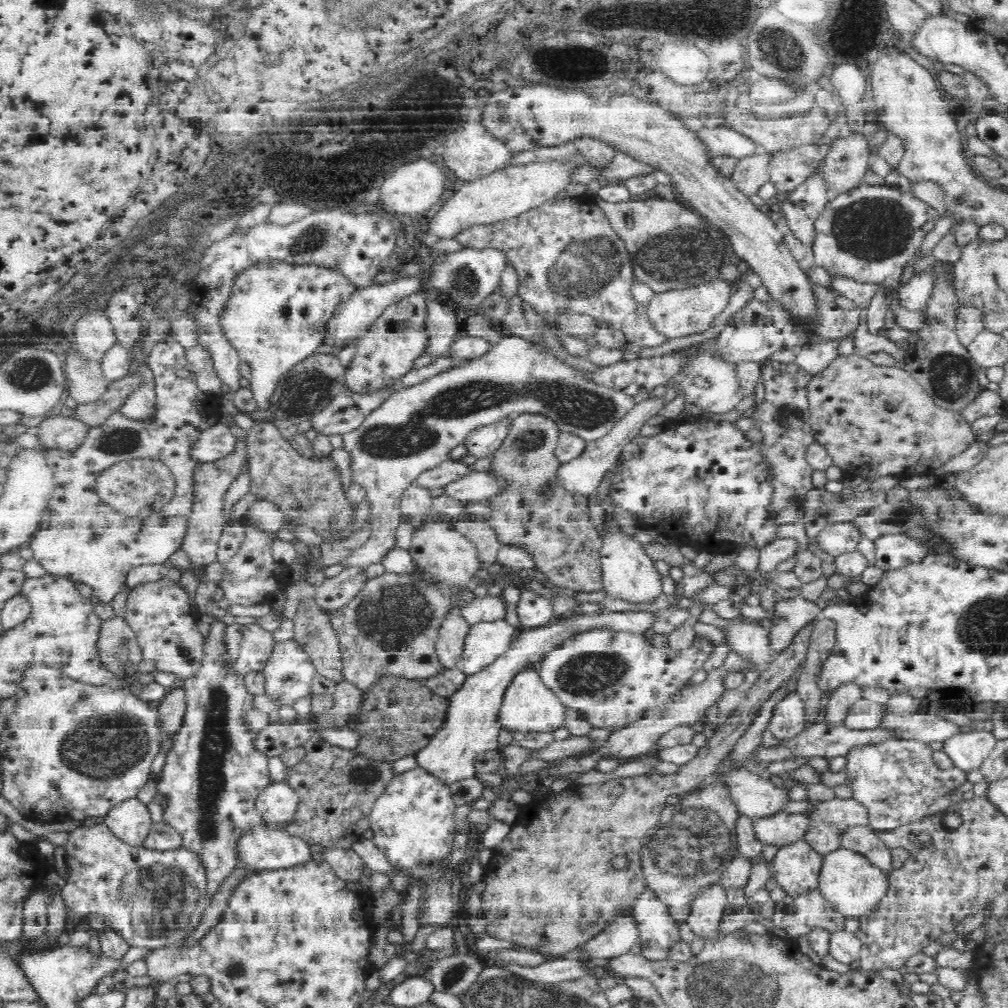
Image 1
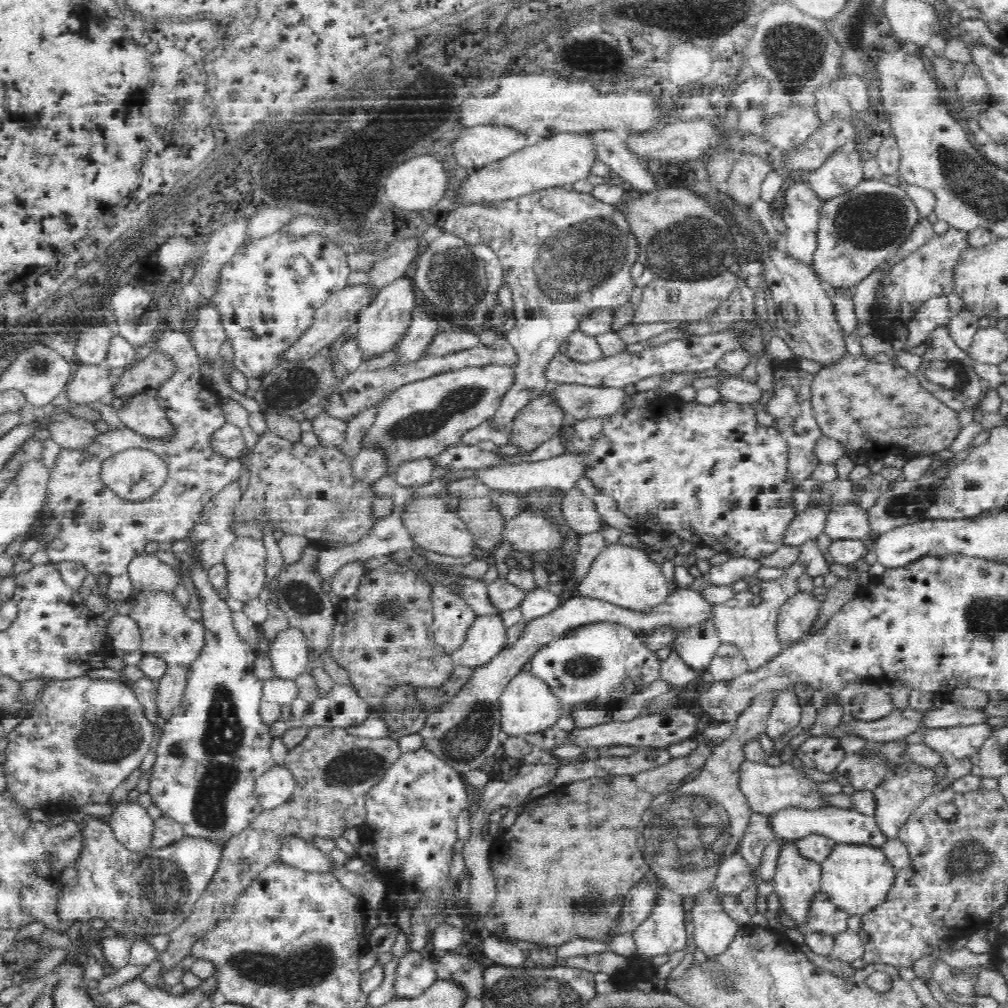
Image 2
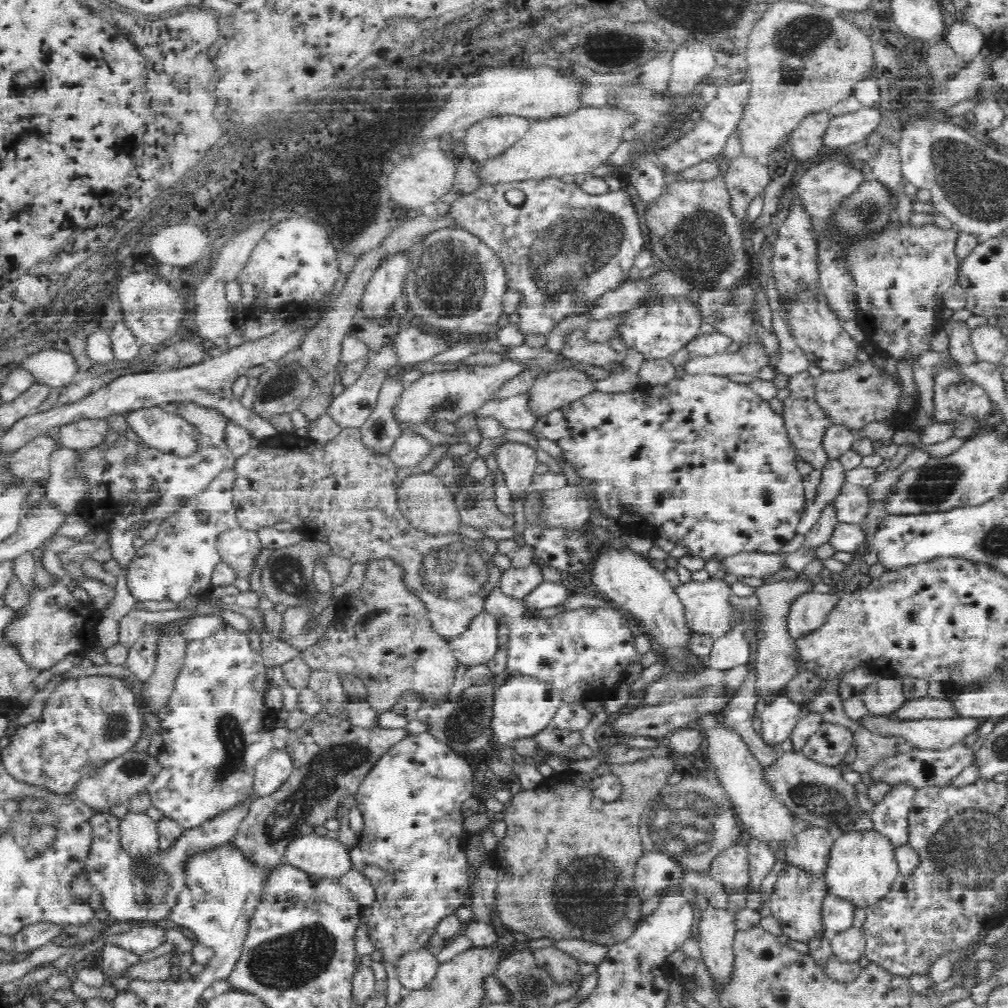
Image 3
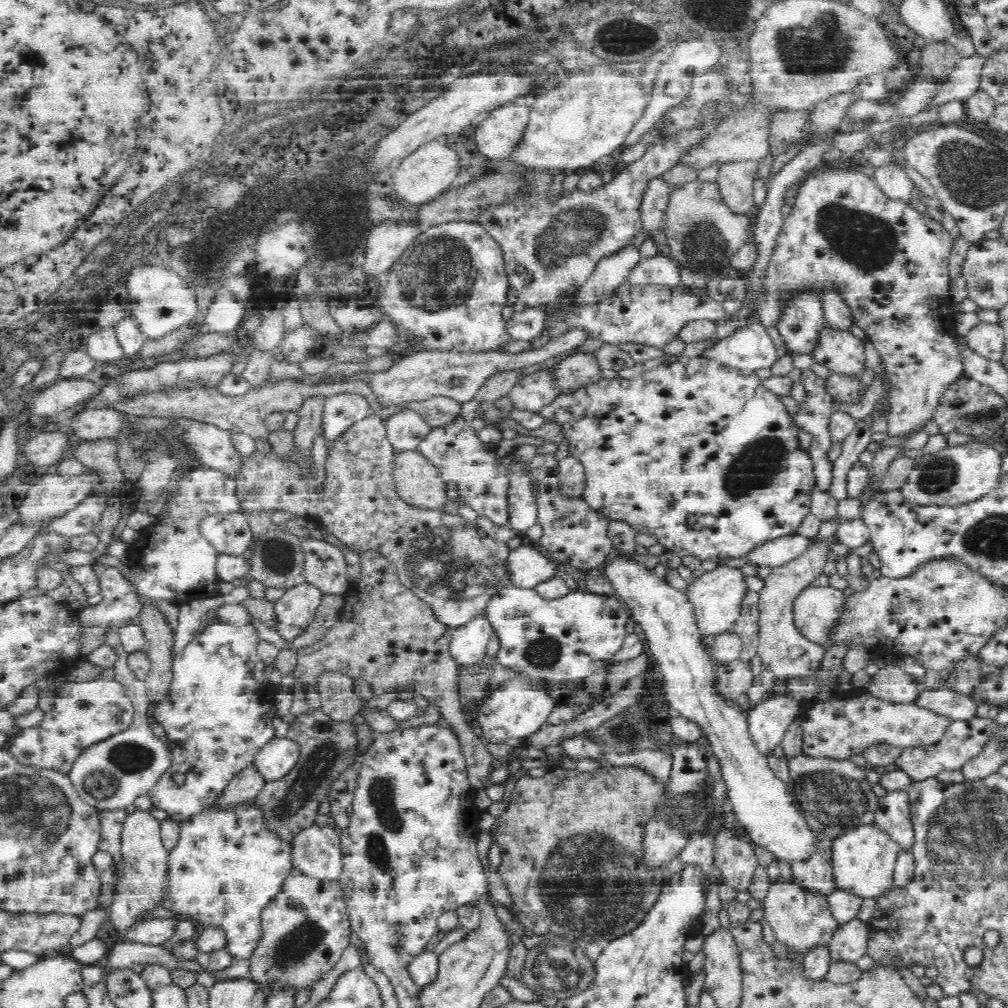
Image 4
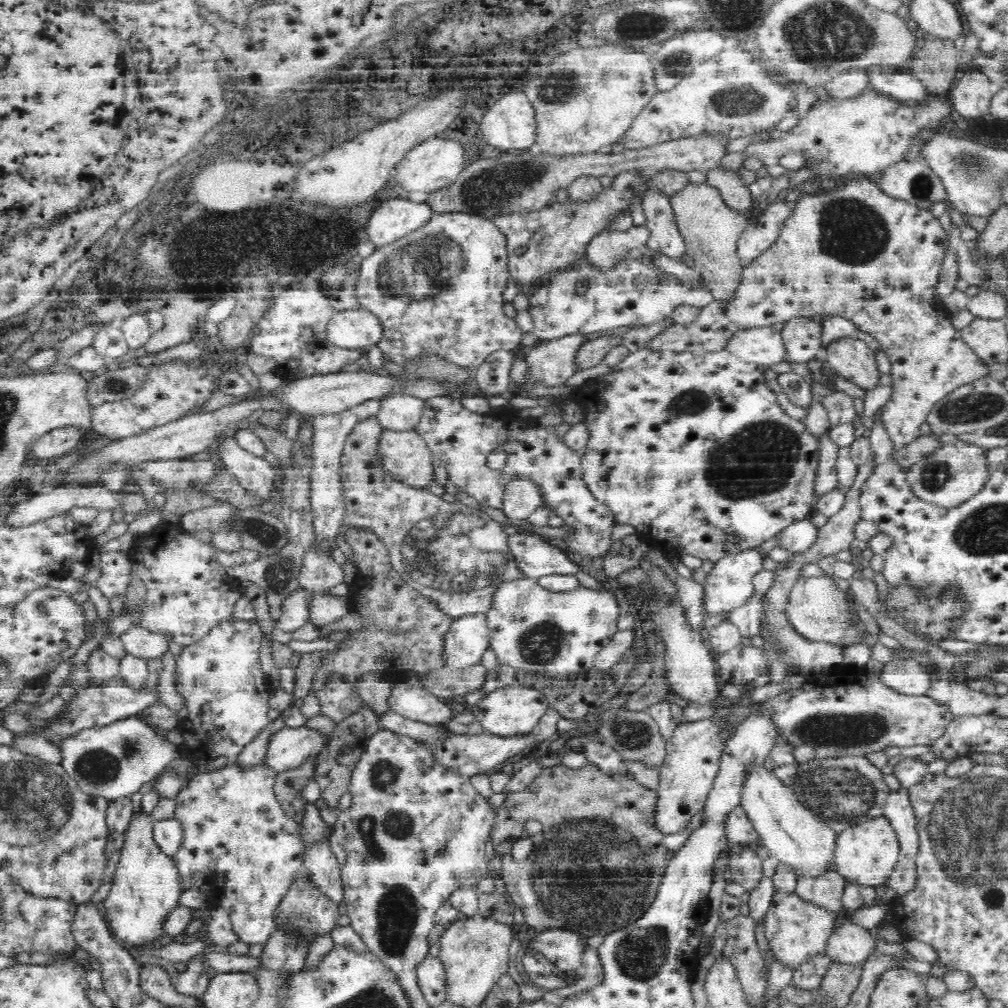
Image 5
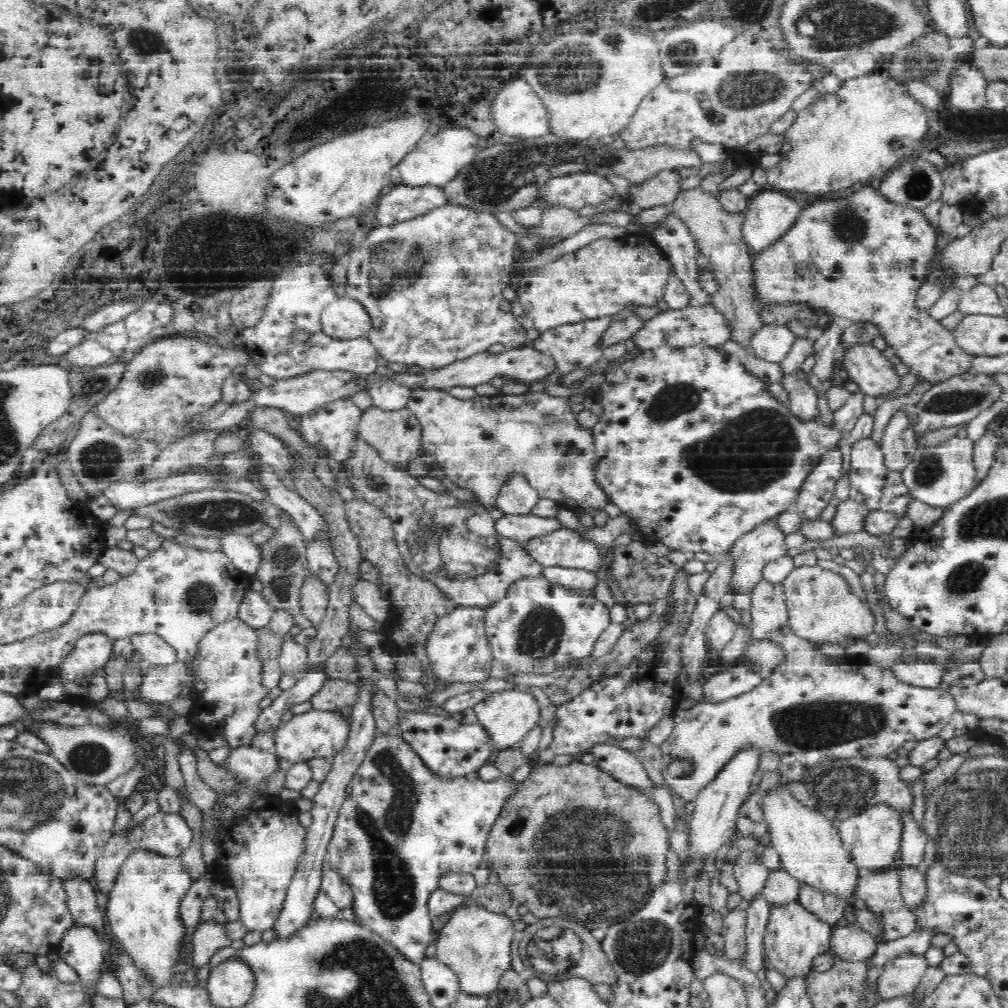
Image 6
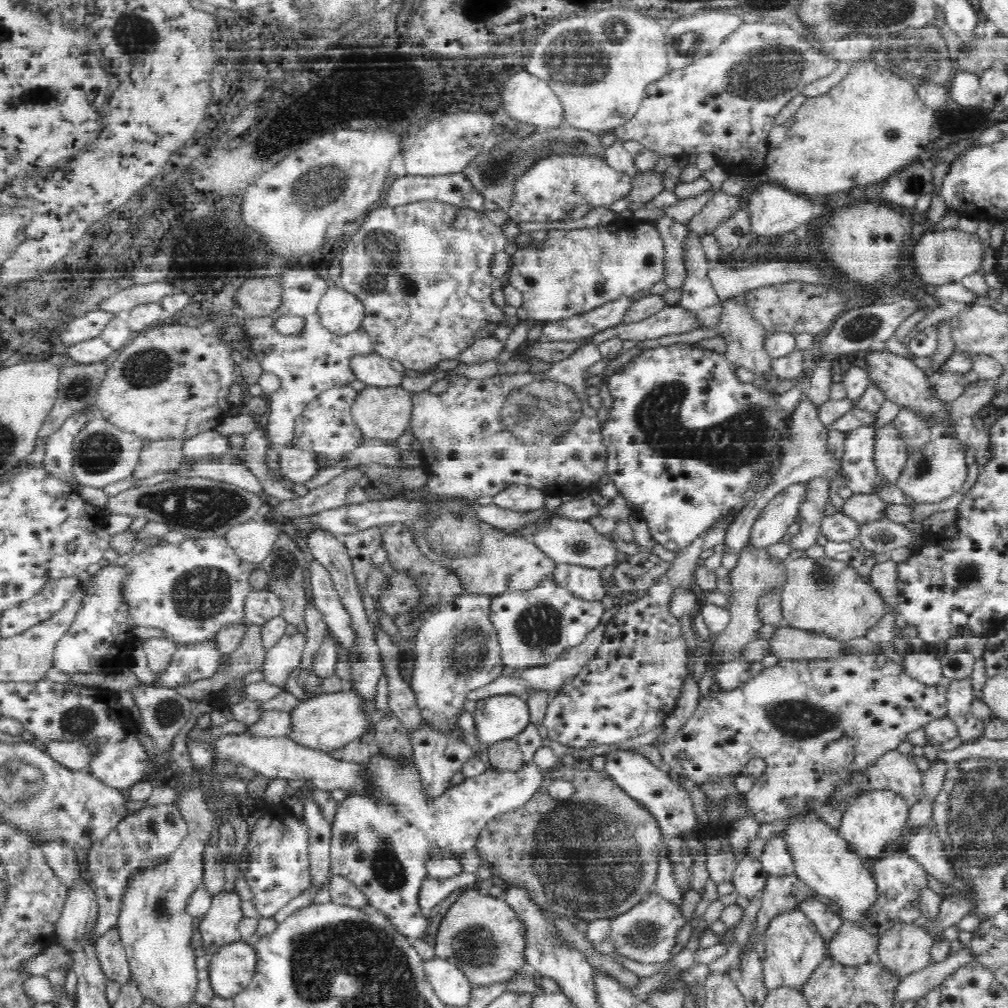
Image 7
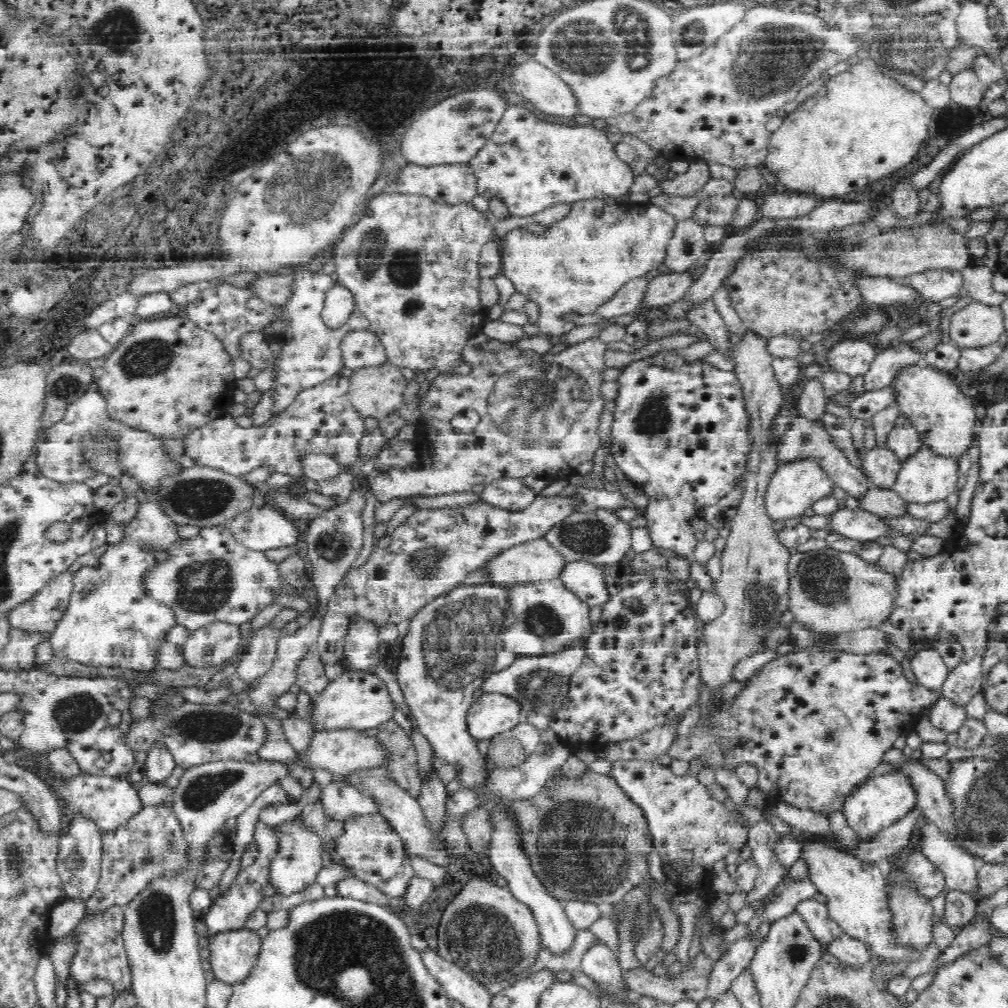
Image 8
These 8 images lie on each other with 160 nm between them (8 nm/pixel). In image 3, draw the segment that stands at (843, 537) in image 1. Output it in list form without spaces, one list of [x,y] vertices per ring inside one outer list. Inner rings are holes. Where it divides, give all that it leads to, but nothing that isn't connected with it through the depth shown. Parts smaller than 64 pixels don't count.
[[[844,483],[832,507],[836,524],[860,526],[870,512],[871,504],[866,488]]]

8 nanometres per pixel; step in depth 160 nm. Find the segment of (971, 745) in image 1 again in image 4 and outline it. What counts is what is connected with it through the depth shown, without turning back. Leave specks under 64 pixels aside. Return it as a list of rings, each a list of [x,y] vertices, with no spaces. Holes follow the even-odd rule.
[[[862,691],[861,695],[847,693],[845,698],[826,701],[814,706],[802,706],[804,720],[803,753],[811,757],[824,757],[834,760],[848,759],[853,754],[860,754],[866,746],[872,746],[876,742],[887,742],[901,749],[910,746],[928,746],[938,744],[944,733],[950,730],[952,719],[939,716],[930,710],[916,707],[914,702],[910,704],[884,703]]]

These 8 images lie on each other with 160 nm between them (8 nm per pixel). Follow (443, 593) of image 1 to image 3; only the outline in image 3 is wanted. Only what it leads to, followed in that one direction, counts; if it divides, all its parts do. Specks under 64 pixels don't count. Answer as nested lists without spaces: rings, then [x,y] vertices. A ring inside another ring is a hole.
[[[432,472],[412,475],[401,484],[397,490],[396,502],[404,521],[414,529],[428,537],[443,537],[446,535],[460,536],[462,519],[459,508],[453,498],[453,490],[447,487]],[[392,556],[369,561],[363,577],[364,583],[358,590],[339,600],[327,632],[316,645],[300,653],[312,670],[348,672],[363,680],[367,694],[365,700],[368,699],[372,710],[378,714],[392,712],[396,702],[411,694],[425,695],[429,705],[443,703],[459,666],[449,648],[449,642],[439,638],[432,629],[425,603],[408,589],[408,576],[404,574],[401,563]]]

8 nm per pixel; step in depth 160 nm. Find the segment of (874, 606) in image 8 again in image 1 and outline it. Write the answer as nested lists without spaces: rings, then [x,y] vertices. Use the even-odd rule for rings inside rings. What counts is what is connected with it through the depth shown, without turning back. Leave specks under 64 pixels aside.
[[[801,597],[794,601],[778,602],[772,614],[780,620],[766,634],[771,651],[778,654],[788,649],[796,634],[810,621],[817,619],[819,612],[815,603]]]

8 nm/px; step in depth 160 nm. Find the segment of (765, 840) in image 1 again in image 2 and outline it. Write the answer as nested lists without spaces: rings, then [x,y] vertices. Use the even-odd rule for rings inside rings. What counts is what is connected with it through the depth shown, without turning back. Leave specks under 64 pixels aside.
[[[822,807],[815,810],[801,808],[785,808],[768,815],[768,827],[776,835],[786,841],[797,841],[809,834],[822,834],[833,840],[836,844],[852,844],[881,849],[888,840],[880,830],[875,817],[858,814],[852,809],[839,807]]]

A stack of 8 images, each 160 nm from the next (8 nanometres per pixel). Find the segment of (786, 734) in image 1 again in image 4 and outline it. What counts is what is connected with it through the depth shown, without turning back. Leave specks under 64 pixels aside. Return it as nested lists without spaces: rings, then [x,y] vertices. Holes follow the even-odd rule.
[[[772,694],[753,708],[747,722],[760,752],[771,752],[781,744],[788,728],[803,715],[802,706],[790,694]]]

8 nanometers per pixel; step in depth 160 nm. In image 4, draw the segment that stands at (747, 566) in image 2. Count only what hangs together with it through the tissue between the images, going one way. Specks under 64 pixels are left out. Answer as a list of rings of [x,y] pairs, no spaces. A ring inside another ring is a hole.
[[[802,535],[782,536],[778,540],[766,541],[762,546],[744,554],[744,560],[750,566],[764,566],[764,568],[780,568],[791,560],[802,556],[806,549],[807,538]]]

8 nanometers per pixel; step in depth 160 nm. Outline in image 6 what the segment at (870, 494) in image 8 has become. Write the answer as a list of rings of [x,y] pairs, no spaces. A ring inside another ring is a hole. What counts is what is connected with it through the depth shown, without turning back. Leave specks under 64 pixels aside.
[[[850,497],[841,501],[836,507],[834,518],[829,522],[832,537],[848,536],[862,531],[862,522],[868,513],[866,507],[862,507]]]

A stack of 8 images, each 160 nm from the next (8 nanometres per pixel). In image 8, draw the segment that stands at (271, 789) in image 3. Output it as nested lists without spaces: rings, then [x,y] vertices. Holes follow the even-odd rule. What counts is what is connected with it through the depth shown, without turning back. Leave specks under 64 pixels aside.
[[[344,671],[338,680],[333,680],[320,693],[312,696],[310,718],[315,734],[332,734],[344,730],[364,733],[378,728],[393,718],[394,704],[385,684],[373,673]]]

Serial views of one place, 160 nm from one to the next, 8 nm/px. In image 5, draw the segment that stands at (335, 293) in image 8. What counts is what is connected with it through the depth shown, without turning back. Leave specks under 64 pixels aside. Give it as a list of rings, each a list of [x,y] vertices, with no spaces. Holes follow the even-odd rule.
[[[364,309],[333,313],[325,330],[326,343],[350,350],[377,345],[384,336],[384,323]]]

